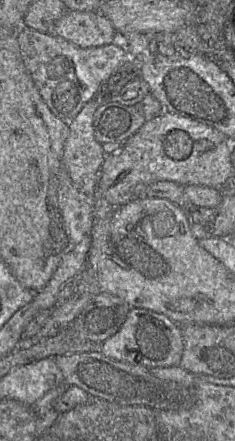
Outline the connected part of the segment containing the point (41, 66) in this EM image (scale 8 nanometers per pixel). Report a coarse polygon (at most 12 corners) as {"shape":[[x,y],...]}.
{"shape":[[19,29],[40,96],[70,124],[129,60]]}

